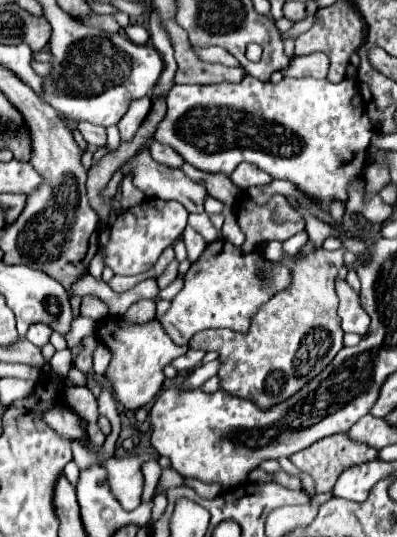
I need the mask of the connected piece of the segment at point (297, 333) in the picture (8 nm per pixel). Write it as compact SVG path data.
M324 248L310 250L308 256L292 266L292 288L276 294L252 316L246 334L226 330L202 330L190 340L190 348L218 352L222 388L238 398L250 398L258 406L274 406L298 392L310 378L342 348L342 328L338 322L334 280L344 266L344 248L328 252Z

